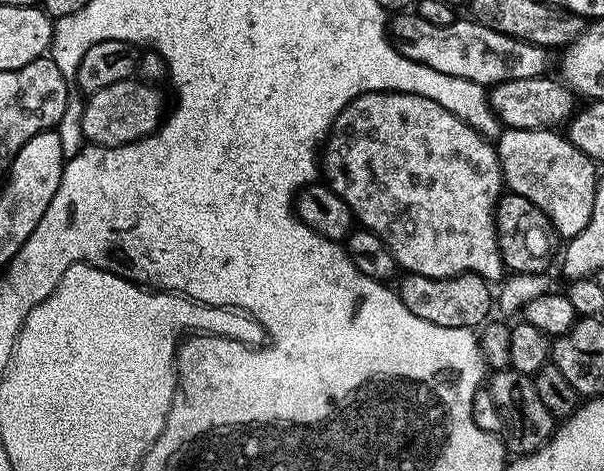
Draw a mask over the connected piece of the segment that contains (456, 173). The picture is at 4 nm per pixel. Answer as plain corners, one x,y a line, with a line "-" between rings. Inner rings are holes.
401,91
359,95
341,111
334,134
323,144
322,171
328,174
327,186
344,198
367,230
382,236
405,272
435,279
469,273
489,281
505,278
500,236
496,233
497,203
506,187
500,152
493,140
478,134
450,109
442,109
438,101

